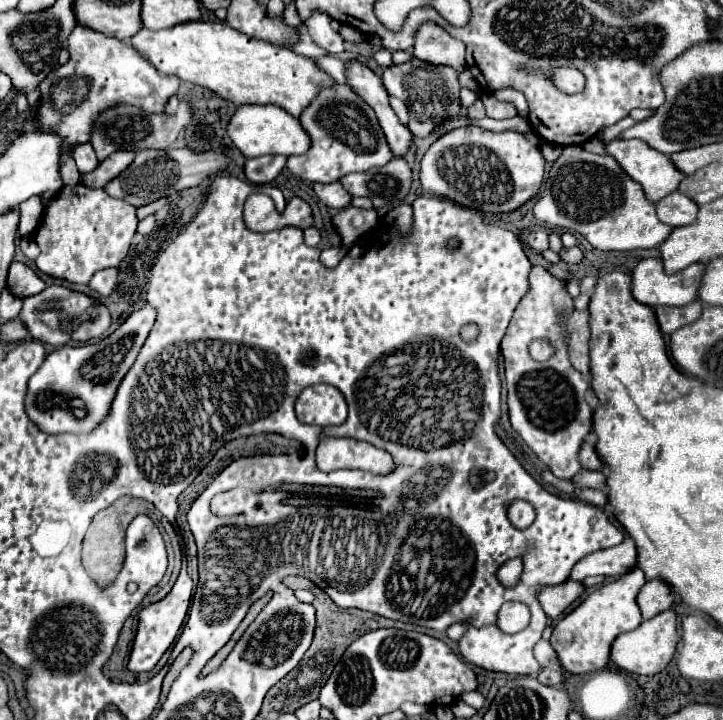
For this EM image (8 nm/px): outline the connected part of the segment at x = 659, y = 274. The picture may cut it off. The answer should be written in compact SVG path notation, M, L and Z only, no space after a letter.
M643 259L633 269L633 297L649 307L687 305L697 297L703 271L703 263L693 263L675 275L667 275L661 259Z

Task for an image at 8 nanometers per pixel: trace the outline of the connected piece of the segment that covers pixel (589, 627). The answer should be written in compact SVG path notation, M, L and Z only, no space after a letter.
M635 567L627 575L601 585L597 591L593 591L577 609L573 609L569 615L565 615L555 627L551 635L551 645L557 653L557 659L561 667L569 673L581 675L599 671L609 661L609 649L617 635L633 631L639 627L641 611L637 607L637 593L645 585L645 575Z

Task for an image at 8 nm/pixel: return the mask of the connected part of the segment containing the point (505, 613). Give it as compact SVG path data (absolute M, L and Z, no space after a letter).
M505 603L498 613L497 625L507 634L515 634L527 627L531 621L529 607L523 603Z

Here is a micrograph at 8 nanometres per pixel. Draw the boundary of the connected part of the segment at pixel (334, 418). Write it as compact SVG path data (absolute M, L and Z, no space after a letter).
M313 385L299 395L295 413L307 425L341 425L347 419L347 403L335 387Z

